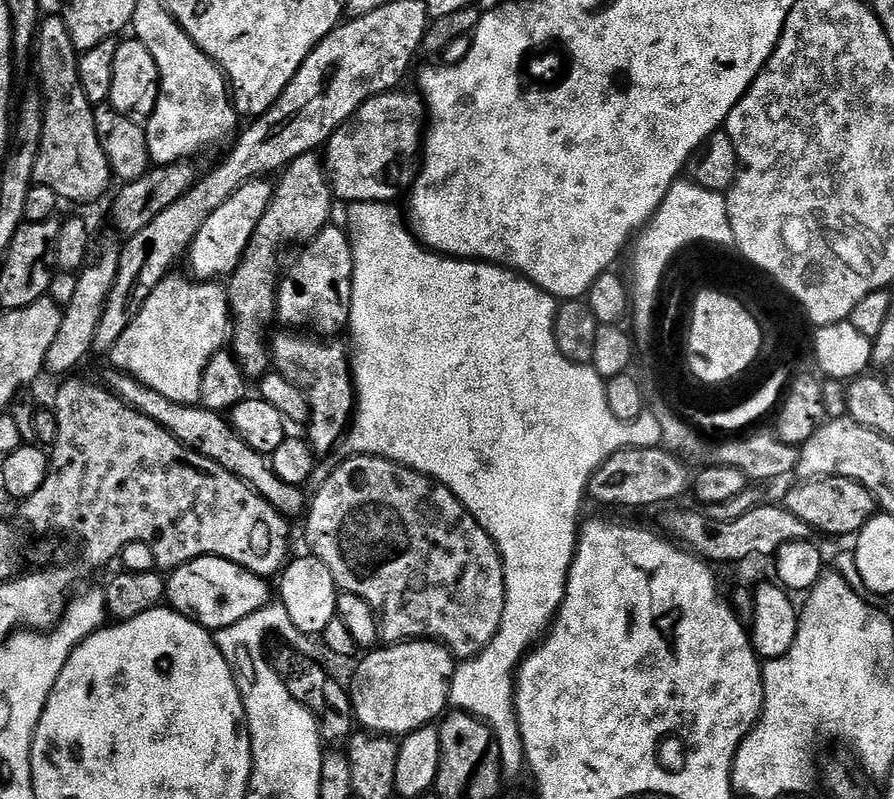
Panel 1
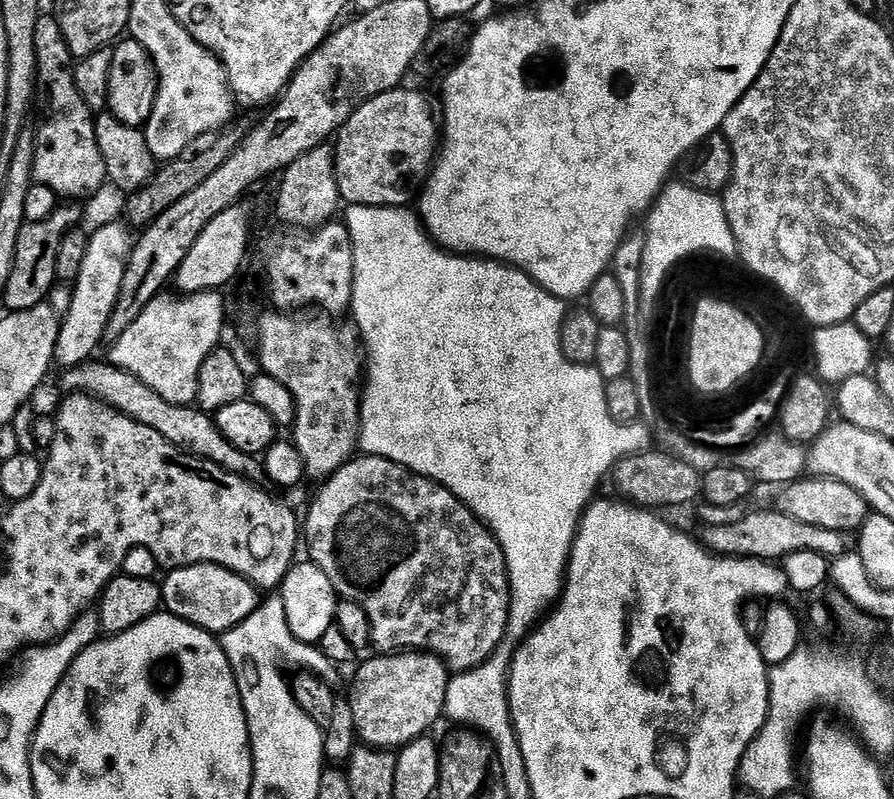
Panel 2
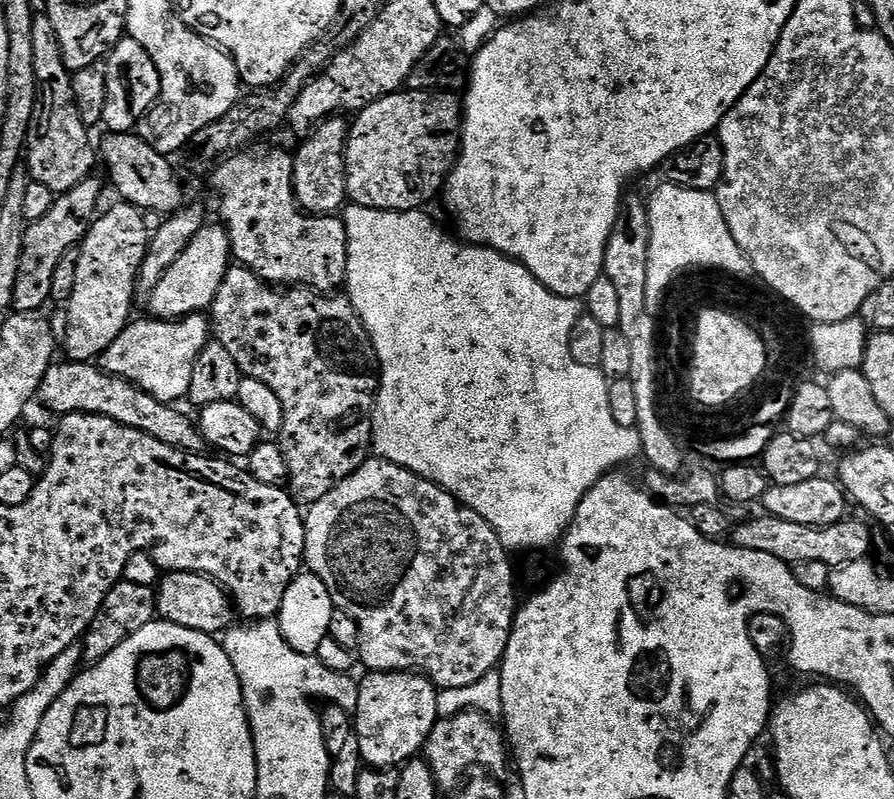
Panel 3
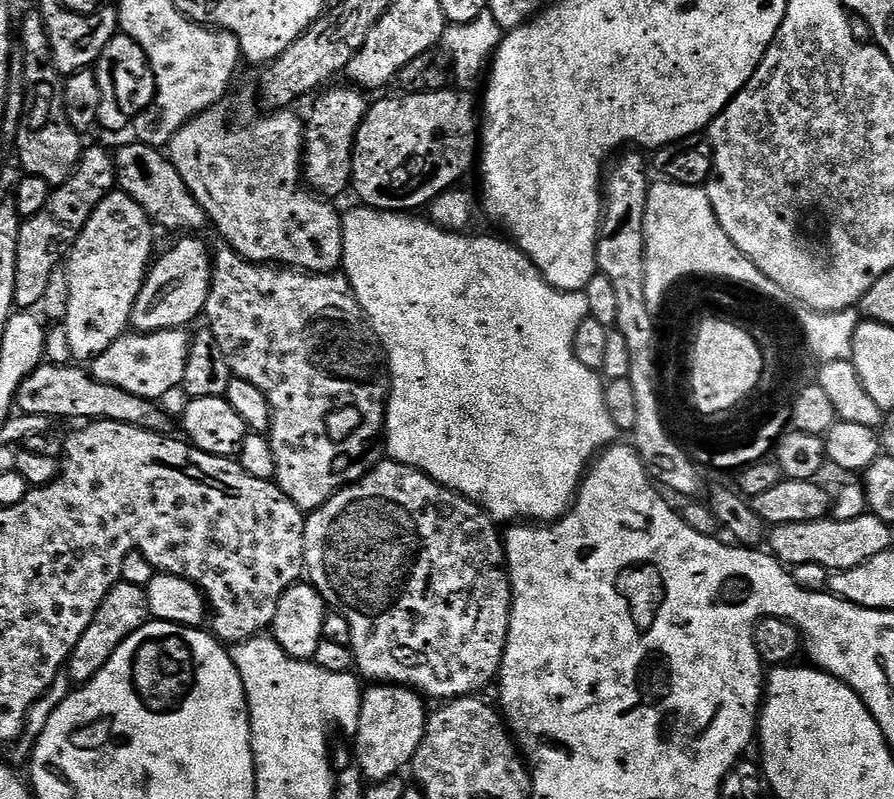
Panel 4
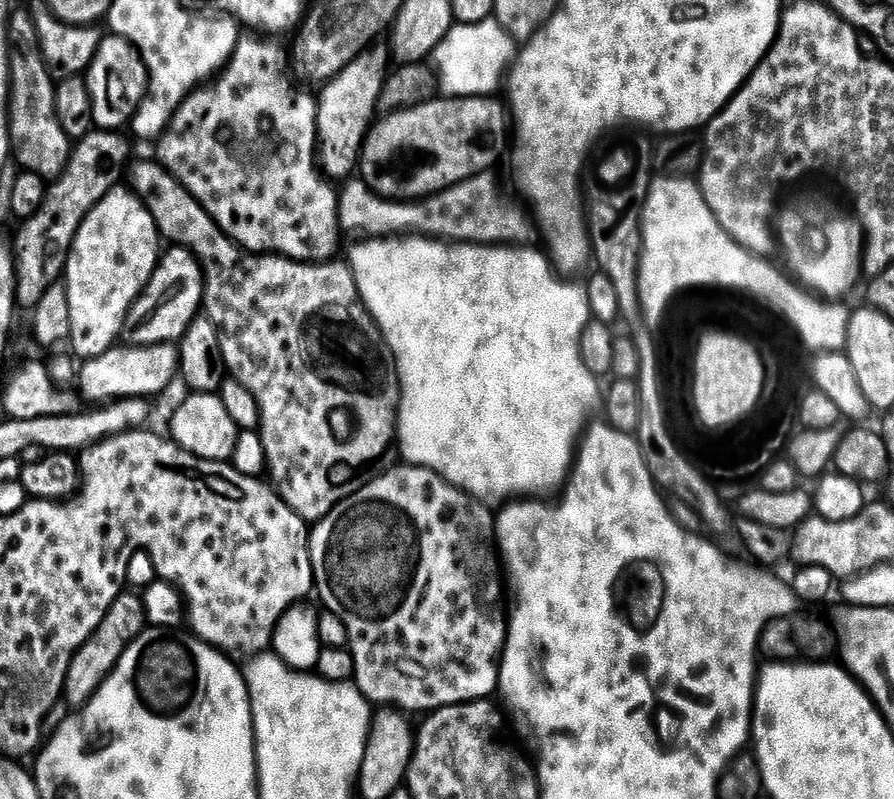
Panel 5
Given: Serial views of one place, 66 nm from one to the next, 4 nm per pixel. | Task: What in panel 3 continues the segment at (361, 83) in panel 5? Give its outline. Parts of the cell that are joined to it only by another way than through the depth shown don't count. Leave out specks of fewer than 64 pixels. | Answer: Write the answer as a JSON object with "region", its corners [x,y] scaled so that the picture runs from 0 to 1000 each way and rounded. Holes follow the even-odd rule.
{"region":[[[377,143],[358,151],[343,166],[340,181],[330,186],[327,198],[327,238],[331,254],[339,264],[351,270],[376,268],[387,255],[387,230],[385,228],[385,183],[389,176],[390,151]]]}

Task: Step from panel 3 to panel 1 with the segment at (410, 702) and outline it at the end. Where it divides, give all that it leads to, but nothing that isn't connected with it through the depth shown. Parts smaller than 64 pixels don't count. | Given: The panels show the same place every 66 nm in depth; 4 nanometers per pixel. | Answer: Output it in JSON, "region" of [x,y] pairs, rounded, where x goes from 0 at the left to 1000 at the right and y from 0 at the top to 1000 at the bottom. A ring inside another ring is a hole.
{"region":[[[453,801],[450,806],[422,810],[408,821],[412,822],[399,834],[391,857],[394,895],[406,915],[451,924],[463,914],[480,910],[498,895],[503,881],[501,870],[511,827],[496,806],[485,801]]]}

